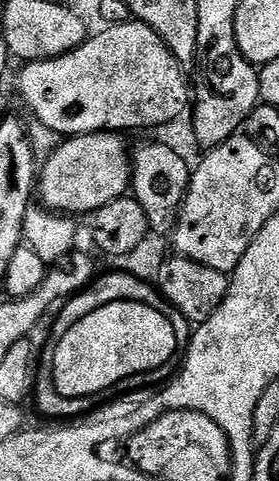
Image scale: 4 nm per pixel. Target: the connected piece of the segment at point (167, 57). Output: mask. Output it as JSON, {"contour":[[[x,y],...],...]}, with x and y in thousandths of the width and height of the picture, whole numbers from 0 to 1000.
{"contour":[[[473,44],[462,48],[419,48],[384,52],[355,64],[330,71],[276,102],[262,102],[247,110],[233,110],[201,123],[129,123],[97,127],[79,133],[82,139],[68,148],[68,189],[82,195],[82,206],[97,212],[97,222],[115,231],[122,254],[147,260],[176,260],[176,268],[190,268],[219,285],[251,285],[262,281],[326,281],[337,272],[409,272],[416,277],[459,277],[455,272],[513,272],[523,264],[584,264],[595,256],[613,256],[624,247],[642,247],[656,237],[674,237],[677,216],[692,206],[692,189],[677,179],[677,156],[659,139],[642,133],[634,119],[599,100],[591,85],[577,85],[577,77],[563,77],[563,69],[534,52]]]}

